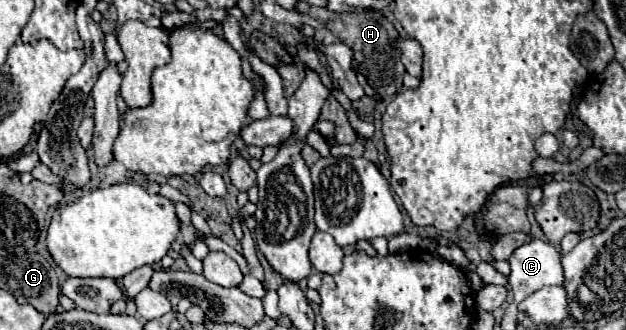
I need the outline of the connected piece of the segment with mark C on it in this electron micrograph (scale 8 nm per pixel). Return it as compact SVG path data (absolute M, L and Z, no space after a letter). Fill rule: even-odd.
M533 238L531 242L521 244L511 254L509 264L509 284L515 296L515 304L523 302L529 294L543 286L563 286L559 250L549 242Z

